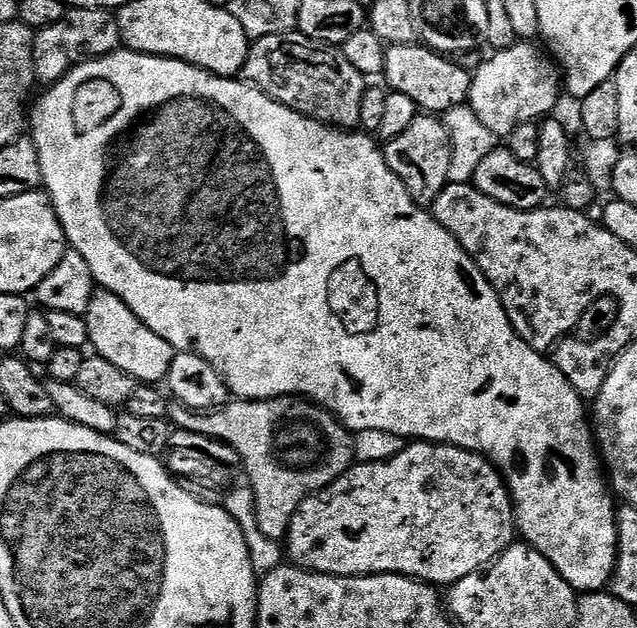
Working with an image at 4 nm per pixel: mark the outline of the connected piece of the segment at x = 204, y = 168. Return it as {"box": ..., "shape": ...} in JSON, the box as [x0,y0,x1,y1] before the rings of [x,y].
{"box":[28,50,618,594],"shape":[[[129,50],[110,52],[106,56],[97,56],[95,60],[85,60],[83,64],[77,64],[71,72],[64,74],[62,80],[49,85],[43,92],[46,93],[39,100],[37,97],[33,101],[32,111],[28,116],[28,132],[38,148],[44,191],[49,196],[50,203],[54,205],[62,228],[66,231],[69,247],[78,252],[84,258],[84,262],[88,262],[88,270],[92,270],[94,282],[98,288],[106,288],[110,292],[115,292],[134,311],[136,318],[140,318],[140,322],[144,322],[144,326],[148,326],[148,330],[160,334],[160,338],[164,338],[164,342],[168,342],[174,347],[175,353],[197,352],[198,355],[204,357],[224,378],[227,389],[239,400],[271,400],[277,396],[300,396],[307,400],[313,400],[327,412],[331,412],[345,428],[350,429],[351,433],[360,430],[388,430],[388,434],[396,434],[414,442],[451,444],[469,452],[480,453],[498,469],[498,473],[506,481],[506,488],[514,502],[514,519],[521,539],[540,554],[544,554],[544,558],[548,558],[548,562],[552,562],[554,569],[571,584],[575,593],[585,594],[605,589],[609,585],[618,561],[616,500],[603,472],[604,465],[596,447],[591,421],[588,419],[587,405],[570,385],[568,378],[564,378],[564,374],[560,374],[553,359],[549,355],[532,350],[532,346],[528,346],[528,342],[524,342],[524,338],[520,338],[516,334],[496,290],[492,290],[488,278],[484,278],[482,271],[475,266],[474,259],[463,250],[460,242],[456,242],[456,238],[452,238],[452,234],[448,234],[448,230],[444,230],[444,226],[438,224],[438,221],[423,205],[412,199],[404,182],[400,182],[400,178],[396,178],[396,174],[392,174],[392,170],[386,164],[383,149],[377,148],[370,141],[373,139],[369,135],[358,130],[332,128],[318,123],[317,120],[310,120],[307,116],[293,112],[288,106],[276,102],[271,96],[265,96],[259,88],[253,87],[241,79],[213,76],[195,64],[184,63],[183,60],[170,60],[167,56],[149,56],[143,52]]]}

